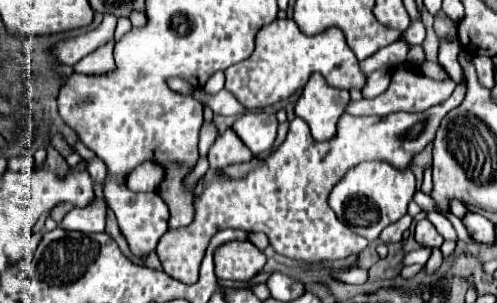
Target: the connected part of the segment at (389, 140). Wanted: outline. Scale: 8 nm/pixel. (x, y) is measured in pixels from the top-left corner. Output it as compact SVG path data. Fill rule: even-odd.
M460 81L456 85L454 93L446 101L442 101L442 103L438 103L422 113L392 113L386 117L354 117L354 115L344 113L338 121L336 135L324 143L314 141L304 119L296 117L290 123L288 135L286 135L284 143L278 147L278 151L274 151L266 159L254 157L250 161L252 169L248 171L246 177L232 179L232 177L224 175L222 171L212 171L212 169L208 169L206 175L200 177L200 181L194 187L194 219L192 219L192 223L186 227L180 227L180 229L168 229L158 241L156 251L158 251L158 257L162 261L162 269L166 273L170 273L170 277L174 277L182 283L194 283L198 279L202 255L204 255L212 235L222 231L222 229L242 229L248 233L262 231L262 233L266 233L270 247L276 253L290 257L294 261L306 261L306 263L338 261L338 259L346 259L348 255L356 255L356 253L364 251L368 241L362 239L360 235L354 235L350 231L350 227L346 227L342 221L338 221L334 211L328 207L326 195L330 193L330 187L334 187L334 183L338 183L338 179L342 179L342 175L350 167L354 167L362 161L386 161L394 167L408 167L408 163L412 161L412 155L422 151L434 139L434 131L438 129L442 115L446 115L450 109L454 109L462 103L464 93L466 93L466 81Z

